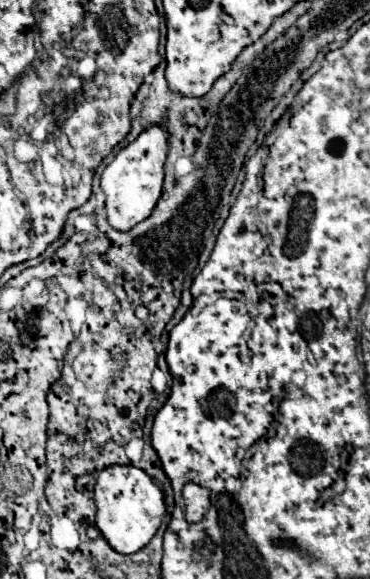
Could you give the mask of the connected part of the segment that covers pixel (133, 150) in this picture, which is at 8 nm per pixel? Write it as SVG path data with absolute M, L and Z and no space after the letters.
M151 126L115 156L101 174L101 190L105 194L105 210L109 224L127 232L143 222L155 208L163 186L163 162L169 150L169 134L161 126Z

